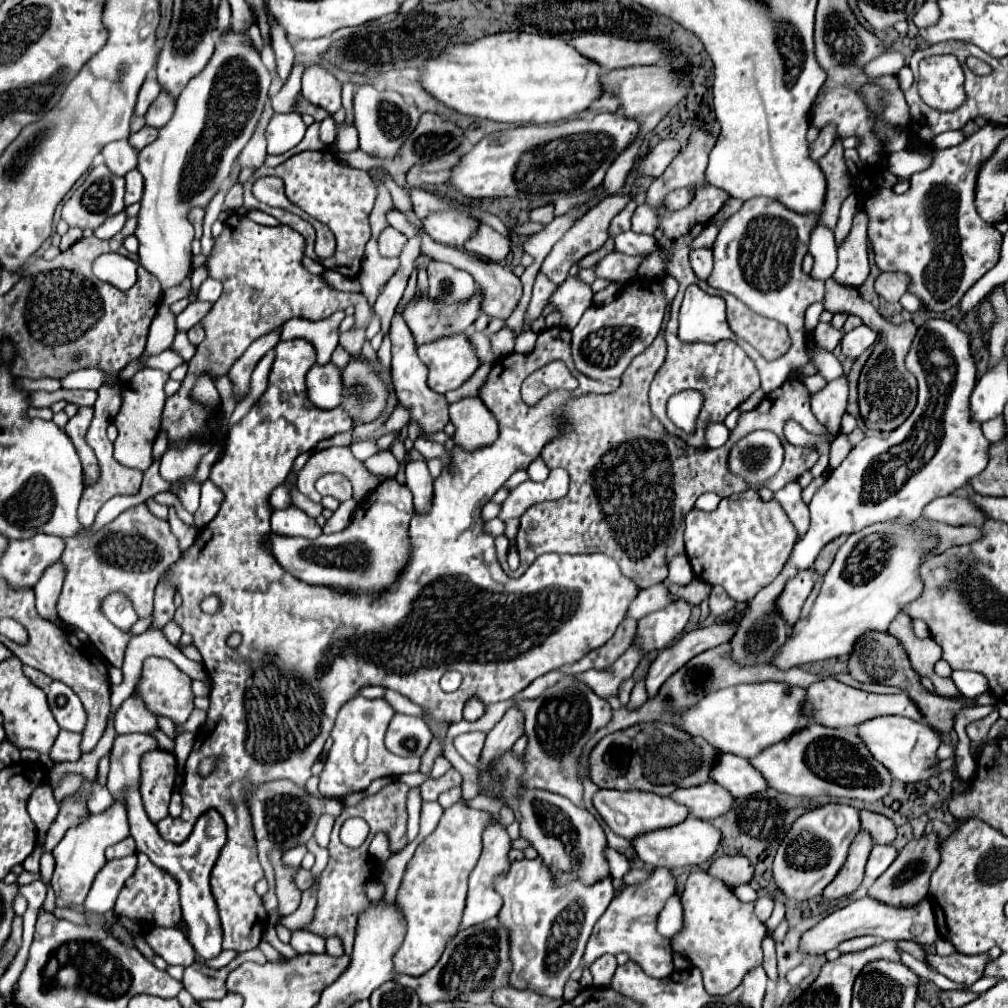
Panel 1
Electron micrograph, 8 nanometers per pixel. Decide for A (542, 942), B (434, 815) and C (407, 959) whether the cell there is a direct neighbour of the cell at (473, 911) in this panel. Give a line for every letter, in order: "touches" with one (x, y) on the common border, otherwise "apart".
A: touches (497, 890)
B: apart
C: touches (471, 871)

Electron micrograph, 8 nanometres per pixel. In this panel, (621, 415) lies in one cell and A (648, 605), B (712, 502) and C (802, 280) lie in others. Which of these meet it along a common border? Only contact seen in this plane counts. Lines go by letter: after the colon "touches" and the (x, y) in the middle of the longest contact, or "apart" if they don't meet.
A: touches (653, 584)
B: touches (707, 492)
C: touches (781, 386)

